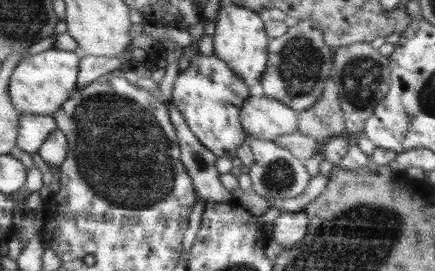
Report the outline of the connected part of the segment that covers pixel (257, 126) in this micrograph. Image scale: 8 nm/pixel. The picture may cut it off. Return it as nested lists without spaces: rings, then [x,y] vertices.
[[[251,95],[245,99],[243,105],[240,108],[240,121],[243,130],[250,136],[255,138],[264,138],[265,140],[274,141],[277,137],[295,132],[298,130],[298,112],[289,108],[281,101],[267,97],[265,95],[261,97],[254,97]]]

